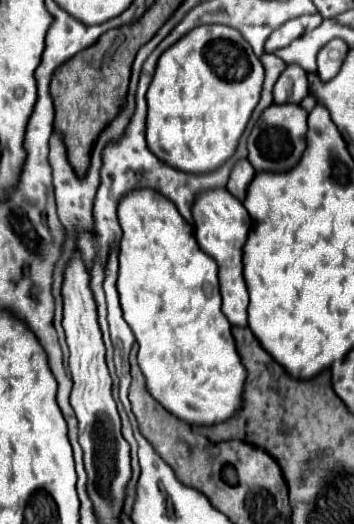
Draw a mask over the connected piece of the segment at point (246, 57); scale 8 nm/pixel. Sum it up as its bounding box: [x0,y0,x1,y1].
[147,25,263,173]

